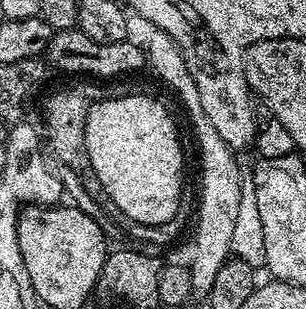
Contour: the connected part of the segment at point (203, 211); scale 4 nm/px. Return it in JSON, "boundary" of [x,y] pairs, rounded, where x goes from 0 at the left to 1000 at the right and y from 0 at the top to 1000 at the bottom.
{"boundary":[[[487,97],[484,139],[471,155],[490,223],[542,269],[595,327],[634,411],[641,456],[654,469],[654,540],[660,547],[660,592],[654,599],[654,650],[647,657],[647,702],[641,709],[641,761],[627,806],[627,851],[614,867],[627,890],[634,942],[676,948],[686,942],[706,890],[725,858],[755,828],[765,728],[778,702],[791,621],[791,566],[768,515],[768,492],[709,434],[696,392],[676,379],[673,346],[654,324],[647,265],[627,249],[621,214],[598,184],[582,142],[556,113],[529,97]]]}

